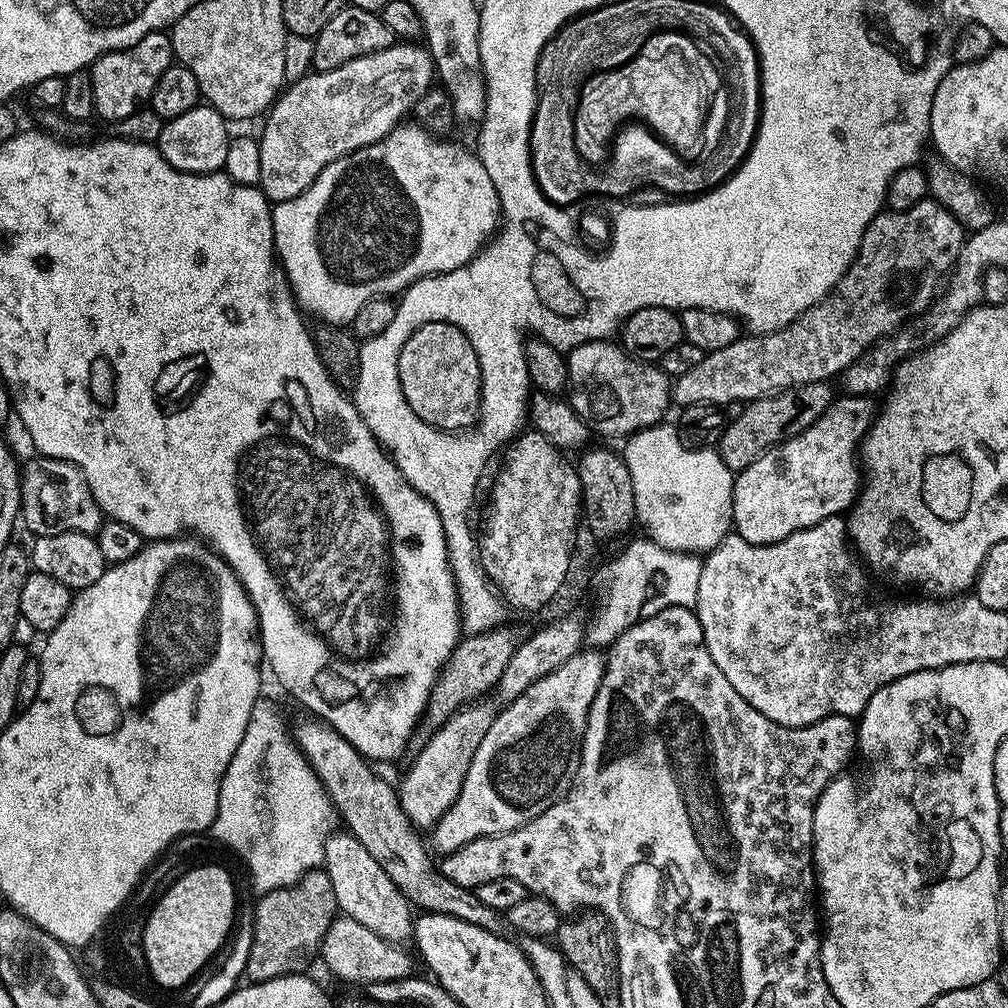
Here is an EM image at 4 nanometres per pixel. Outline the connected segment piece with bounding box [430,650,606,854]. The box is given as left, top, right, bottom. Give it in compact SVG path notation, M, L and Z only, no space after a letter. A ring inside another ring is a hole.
M581 650L566 662L562 662L562 666L558 666L558 670L546 674L546 678L538 678L538 682L531 684L518 699L505 703L503 705L504 709L501 707L497 711L496 717L492 720L490 730L486 730L486 738L482 738L482 746L478 746L478 750L474 754L474 762L470 762L470 770L466 774L466 782L462 782L462 790L458 794L454 806L450 806L450 810L446 810L446 814L442 814L442 818L436 823L436 827L431 829L432 842L430 840L430 844L433 849L436 847L440 854L447 854L466 846L466 842L474 842L474 838L497 836L503 832L514 830L518 826L538 818L538 814L542 814L547 808L554 806L554 802L558 802L568 793L568 787L572 784L572 779L576 777L576 771L580 765L580 747L586 734L588 711L594 702L594 694L598 694L598 686L604 677L605 663L605 657L599 651Z

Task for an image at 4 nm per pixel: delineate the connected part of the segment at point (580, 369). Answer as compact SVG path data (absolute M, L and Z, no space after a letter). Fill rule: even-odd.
M611 339L580 344L567 353L566 359L566 399L593 433L627 438L665 419L664 411L670 408L672 398L672 384L670 377L655 363L636 360Z

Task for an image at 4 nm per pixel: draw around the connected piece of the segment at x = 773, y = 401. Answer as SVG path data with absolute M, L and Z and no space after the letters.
M819 380L747 401L742 414L727 421L718 445L722 462L726 462L732 473L738 474L746 466L758 462L758 458L762 458L762 454L766 454L775 444L802 434L802 430L814 426L814 422L818 422L818 418L822 418L824 411L832 405L832 386L829 381Z

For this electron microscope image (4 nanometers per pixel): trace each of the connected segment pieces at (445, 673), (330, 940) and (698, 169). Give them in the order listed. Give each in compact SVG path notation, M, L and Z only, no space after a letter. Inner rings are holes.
M508 626L465 635L456 645L451 659L444 665L440 675L436 677L436 685L432 687L428 707L424 709L423 727L428 727L428 730L441 728L461 708L484 698L491 688L493 691L499 685L502 670L506 670L506 664L510 662L517 643L517 637L512 637Z
M341 915L335 919L326 930L324 940L320 943L319 955L324 956L324 964L340 980L348 984L361 984L367 986L378 982L390 982L398 978L413 975L413 953L407 952L407 947L399 943L392 943L386 938L372 933L366 926L359 925L350 917Z
M630 122L617 132L605 162L587 172L583 187L588 195L598 198L626 198L624 196L634 191L640 182L677 196L691 195L692 188L697 188L695 191L702 194L710 190L706 178L712 159L710 152L701 162L685 161L647 125Z

